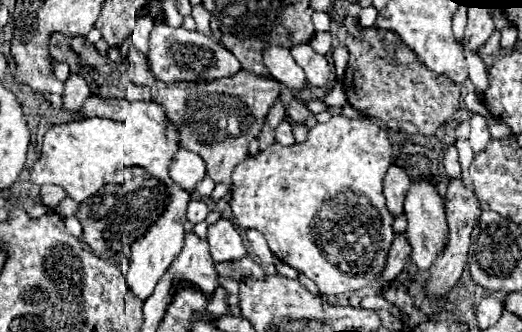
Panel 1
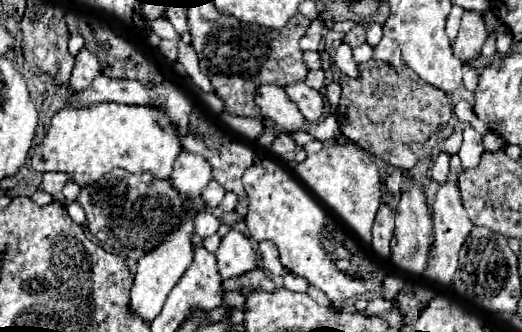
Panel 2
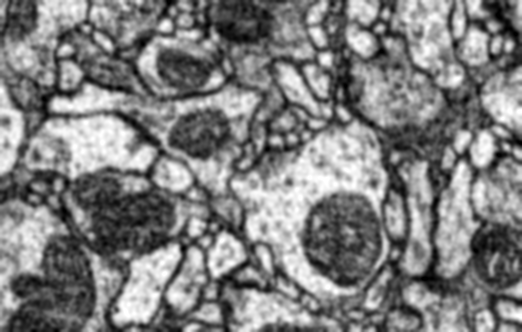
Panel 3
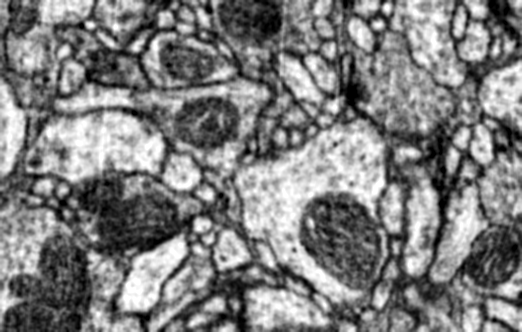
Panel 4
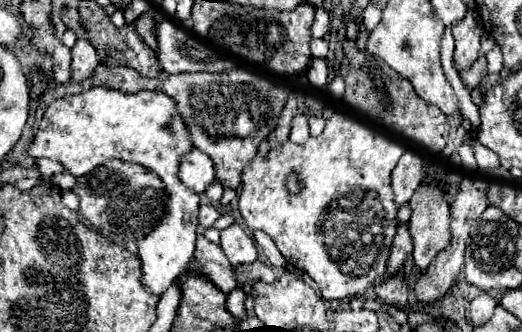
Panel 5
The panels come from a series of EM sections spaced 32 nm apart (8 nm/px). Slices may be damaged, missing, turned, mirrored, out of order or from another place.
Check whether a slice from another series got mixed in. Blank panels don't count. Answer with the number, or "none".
none

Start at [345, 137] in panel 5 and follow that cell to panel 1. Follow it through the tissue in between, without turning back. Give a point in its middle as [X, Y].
[319, 204]

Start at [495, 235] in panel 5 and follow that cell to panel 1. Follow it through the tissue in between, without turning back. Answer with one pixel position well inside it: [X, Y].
[499, 260]

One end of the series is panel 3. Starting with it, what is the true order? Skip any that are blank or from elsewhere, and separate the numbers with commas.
3, 4, 2, 1, 5

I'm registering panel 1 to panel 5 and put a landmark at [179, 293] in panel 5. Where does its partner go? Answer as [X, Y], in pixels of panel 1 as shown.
[164, 293]

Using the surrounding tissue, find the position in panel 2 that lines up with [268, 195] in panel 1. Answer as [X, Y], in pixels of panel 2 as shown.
[280, 203]

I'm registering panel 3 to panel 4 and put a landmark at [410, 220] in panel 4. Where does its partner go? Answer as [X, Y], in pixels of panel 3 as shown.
[410, 219]

